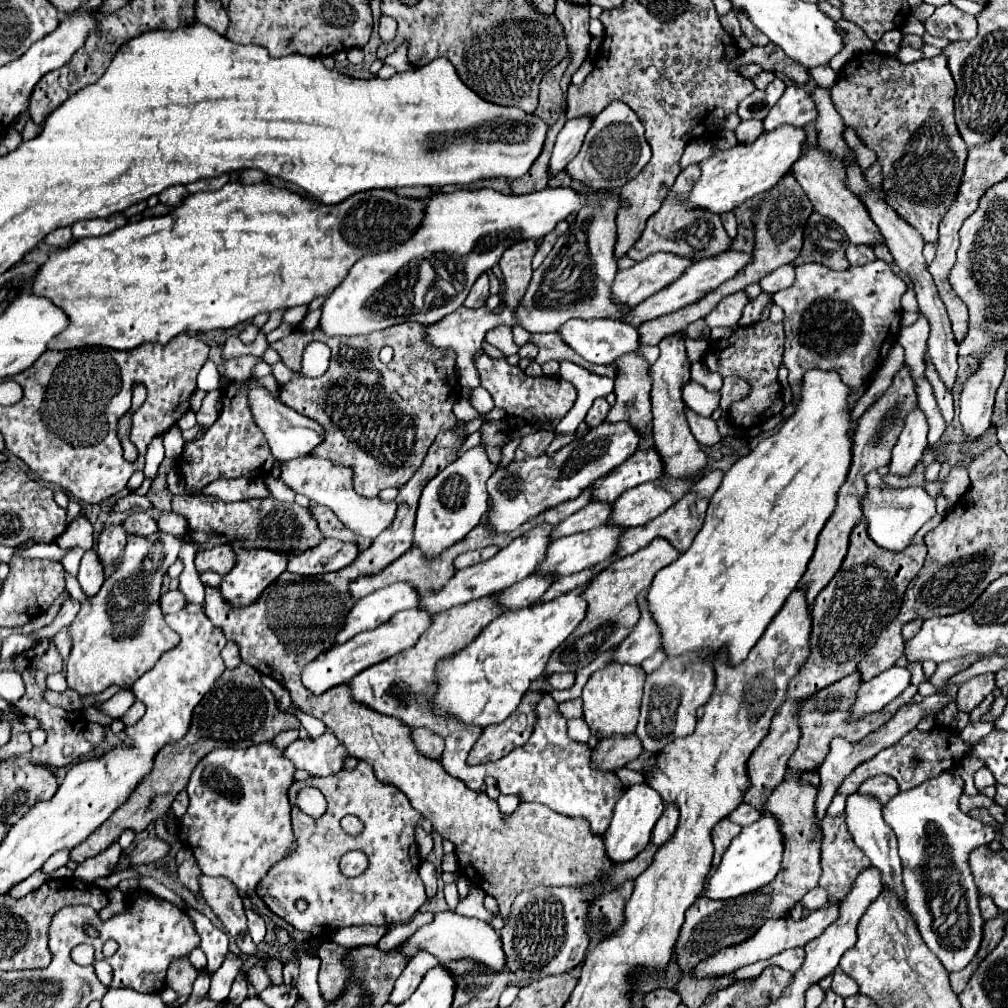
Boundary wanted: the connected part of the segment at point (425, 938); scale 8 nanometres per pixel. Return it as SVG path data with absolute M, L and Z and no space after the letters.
M451 910L447 912L437 912L433 922L421 926L415 934L411 934L405 942L401 942L397 946L397 950L403 954L403 958L409 962L417 952L425 950L429 954L433 954L437 960L443 958L443 962L451 962L451 960L475 960L479 964L487 964L487 968L495 970L495 972L503 972L505 970L505 952L499 940L499 934L495 932L495 928L483 920L475 920L475 918L465 918L459 916Z

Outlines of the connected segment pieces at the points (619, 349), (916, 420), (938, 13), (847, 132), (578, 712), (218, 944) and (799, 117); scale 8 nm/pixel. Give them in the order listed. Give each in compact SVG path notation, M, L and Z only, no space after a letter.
M605 318L605 320L569 320L561 326L559 334L579 356L583 356L587 362L595 362L595 364L611 364L622 355L630 352L643 356L649 364L653 364L660 354L657 346L647 346L647 344L640 343L637 328L619 320L611 320L611 318Z
M913 410L907 416L899 442L893 448L889 474L909 476L921 462L925 448L927 448L927 420L921 410Z
M953 4L939 6L925 22L925 30L931 36L943 36L947 40L971 40L977 34L977 20L971 14L961 12Z
M845 126L843 138L845 138L845 141L849 144L849 147L856 152L861 170L865 170L865 168L869 168L869 166L873 166L873 164L877 162L876 154L861 142L854 130L851 130L851 128L847 128L847 126Z
M579 698L571 700L571 702L563 702L563 704L559 704L559 712L565 718L581 718L583 716L583 704Z
M189 906L187 914L193 920L195 932L201 938L201 948L203 948L203 952L207 956L207 972L211 974L211 972L215 972L221 966L221 962L225 960L225 954L229 952L229 948L227 948L229 946L227 934L221 932L219 928L215 928L211 924L211 920L205 914L197 912L195 908Z
M799 84L787 86L785 94L779 98L779 102L771 108L767 118L763 120L765 132L777 128L779 124L793 124L793 126L805 126L813 122L817 116L815 104L811 96L805 92L805 88L799 88Z

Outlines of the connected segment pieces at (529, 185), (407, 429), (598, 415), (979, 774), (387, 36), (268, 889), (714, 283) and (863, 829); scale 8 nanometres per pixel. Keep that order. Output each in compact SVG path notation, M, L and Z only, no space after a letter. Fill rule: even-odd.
M559 118L559 120L549 128L547 140L545 140L545 146L543 146L543 152L541 152L541 156L535 160L535 164L531 166L531 170L527 172L527 176L509 182L513 194L529 194L529 192L537 192L537 190L547 188L547 182L549 182L549 178L551 178L551 174L549 174L551 152L553 152L555 138L557 138L559 130L563 128L563 124L565 124L565 118Z
M415 322L395 324L381 332L373 332L367 336L353 336L353 338L343 338L343 336L329 338L319 328L315 328L311 334L301 334L299 330L293 330L287 338L271 344L271 348L275 348L281 354L283 362L291 370L301 370L301 354L307 344L319 340L331 348L331 366L323 376L301 378L281 386L279 398L295 412L323 424L325 440L311 454L351 468L353 488L361 496L373 498L383 488L409 482L409 478L421 466L435 436L455 426L453 404L459 400L459 390L461 390L459 376L455 370L455 354L451 350L439 350L427 346L423 342L423 330L425 328ZM383 346L391 346L395 350L395 356L389 364L383 364L379 360L379 350Z
M597 398L597 400L593 402L593 406L591 406L585 422L587 422L591 428L593 428L593 426L599 426L599 424L605 422L609 410L611 410L611 406L607 404L607 400L605 400L605 398Z
M987 768L977 770L975 776L973 776L973 780L975 780L975 788L977 788L977 790L983 790L983 788L995 784L995 778L993 778L993 774L991 774Z
M381 16L381 22L379 22L379 36L385 44L393 42L395 40L395 32L397 32L397 22L391 18L391 16Z
M359 762L355 770L341 770L335 776L307 778L305 782L293 782L293 786L289 788L289 802L293 806L291 808L293 832L297 836L299 846L287 860L277 862L257 886L257 894L263 898L263 902L277 916L281 916L285 922L289 922L297 930L309 932L311 936L321 936L321 934L331 936L339 928L361 926L361 924L393 928L393 926L399 926L399 924L403 924L415 916L415 912L427 900L423 882L421 882L419 872L417 872L421 858L419 858L419 850L417 850L415 836L413 836L413 830L415 830L421 814L411 806L411 802L407 800L407 796L401 790L397 790L395 786L389 786L389 784L381 784L375 778L373 768L367 762ZM305 786L319 788L323 792L323 796L327 798L327 812L321 818L311 818L309 814L299 810L299 806L295 804L299 790ZM347 814L359 816L361 822L365 824L365 828L359 836L349 836L343 832L339 822ZM351 850L361 850L369 856L369 868L361 874L361 878L347 878L339 870L341 856L351 852ZM299 898L307 900L307 904L309 904L305 912L295 910L295 902Z
M729 250L729 252L721 252L719 256L715 258L707 258L707 260L699 260L697 264L693 264L691 268L687 268L687 272L675 280L673 284L669 284L667 288L659 290L655 296L649 296L645 302L641 302L639 306L633 308L633 312L625 318L625 322L633 324L633 326L639 326L641 322L647 322L647 320L653 320L657 316L663 316L663 314L671 314L671 312L677 312L689 304L695 304L697 300L701 300L703 296L707 296L709 292L713 292L715 288L719 288L725 280L733 278L739 270L743 270L747 264L751 262L751 254L747 252L737 252L737 250Z
M851 794L847 798L845 806L845 818L847 818L847 828L849 834L853 836L855 844L867 854L873 866L881 870L883 884L889 886L893 892L897 892L899 900L903 900L903 884L901 884L901 860L897 854L897 844L895 844L895 832L891 832L891 826L883 820L883 804L873 796L873 794Z

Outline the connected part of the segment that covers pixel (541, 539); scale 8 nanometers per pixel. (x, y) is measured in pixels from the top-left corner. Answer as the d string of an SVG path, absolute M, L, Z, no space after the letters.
M539 524L539 528L533 528L531 532L525 532L523 536L515 538L507 548L499 550L491 560L457 570L457 574L449 580L449 584L445 584L441 592L423 596L419 602L419 608L431 614L439 614L457 604L465 604L469 600L475 600L475 598L481 598L493 592L501 592L503 588L509 588L511 584L531 576L535 568L539 568L539 560L543 560L543 552L547 552L547 544L551 544L551 524Z

